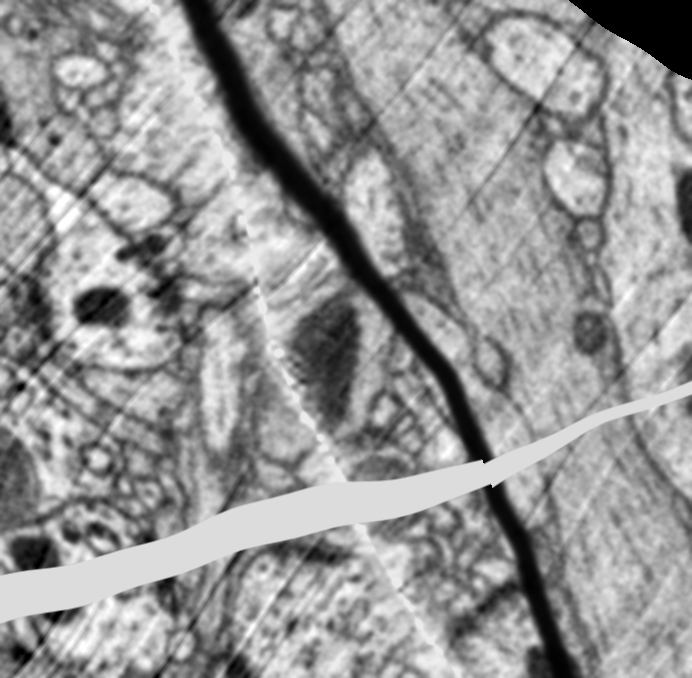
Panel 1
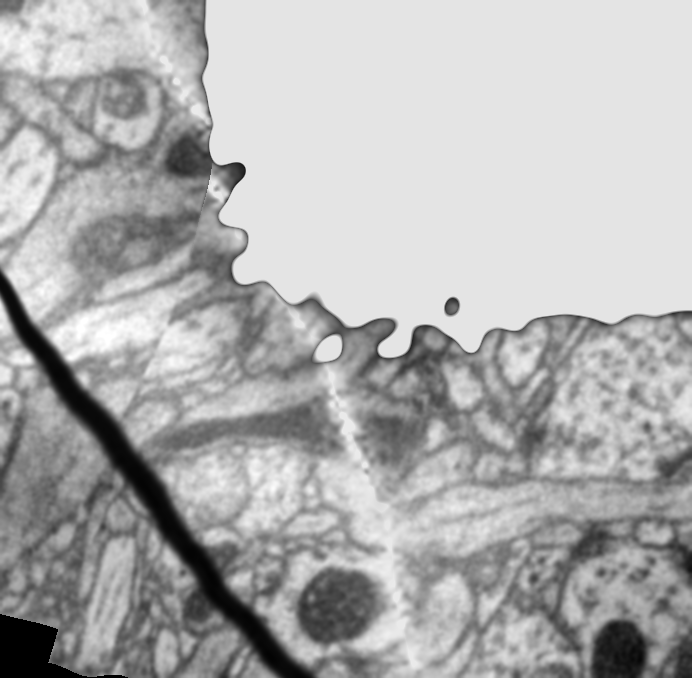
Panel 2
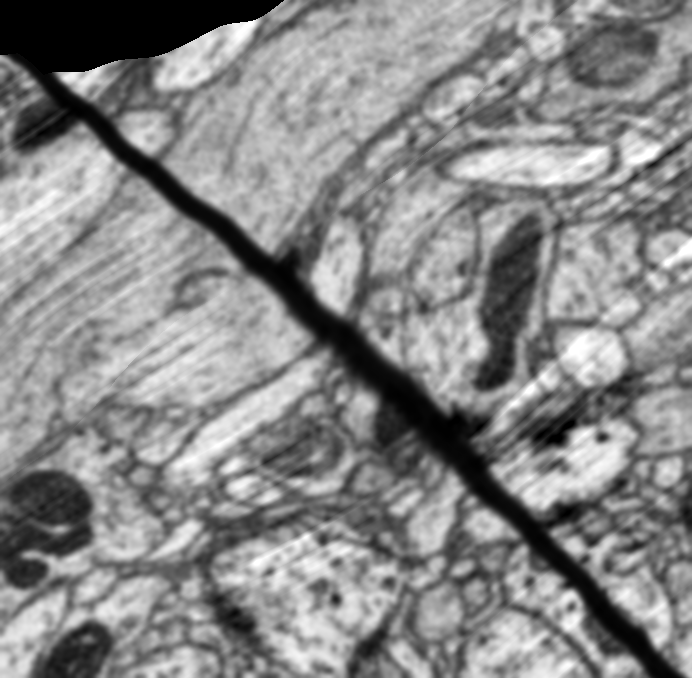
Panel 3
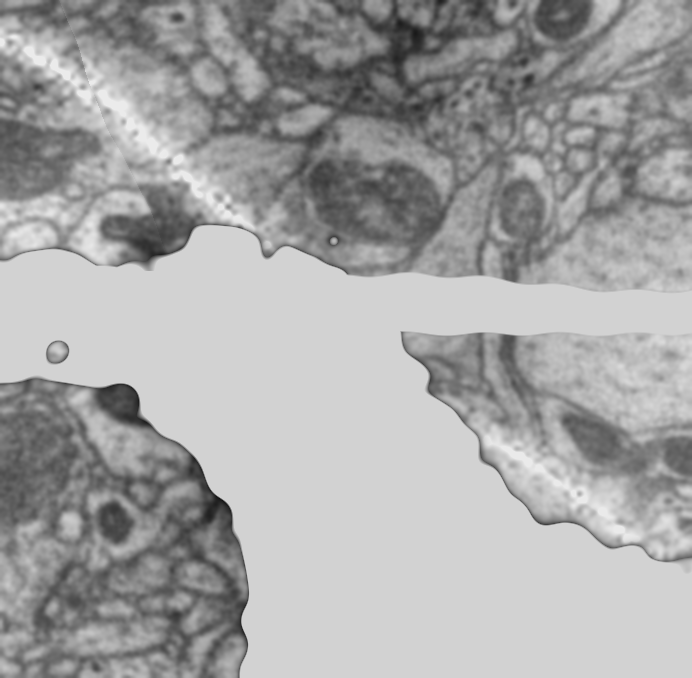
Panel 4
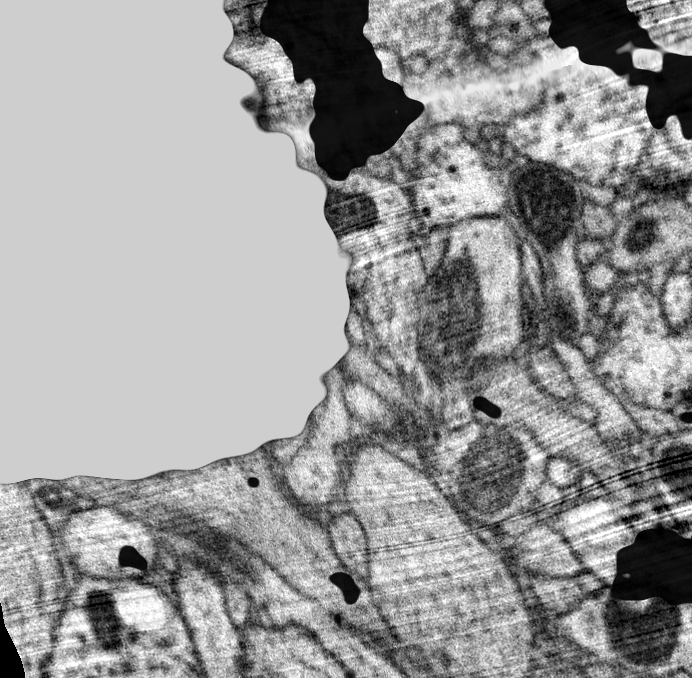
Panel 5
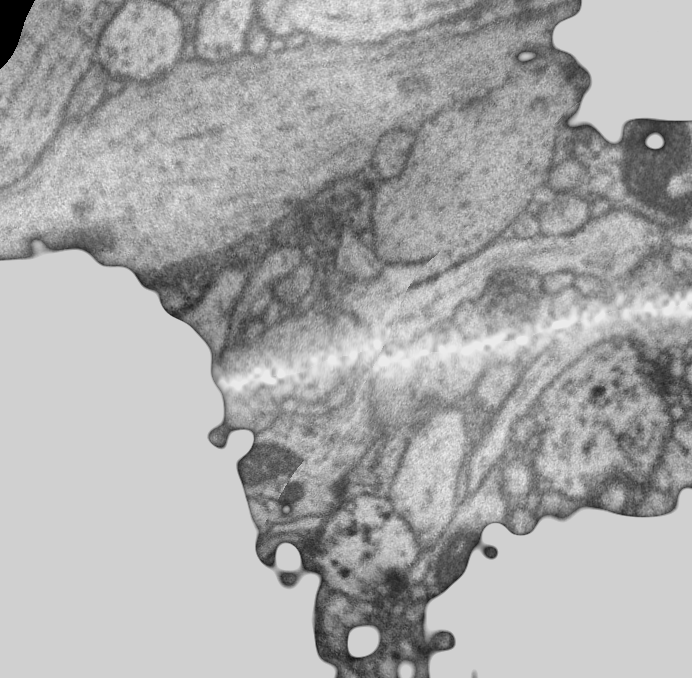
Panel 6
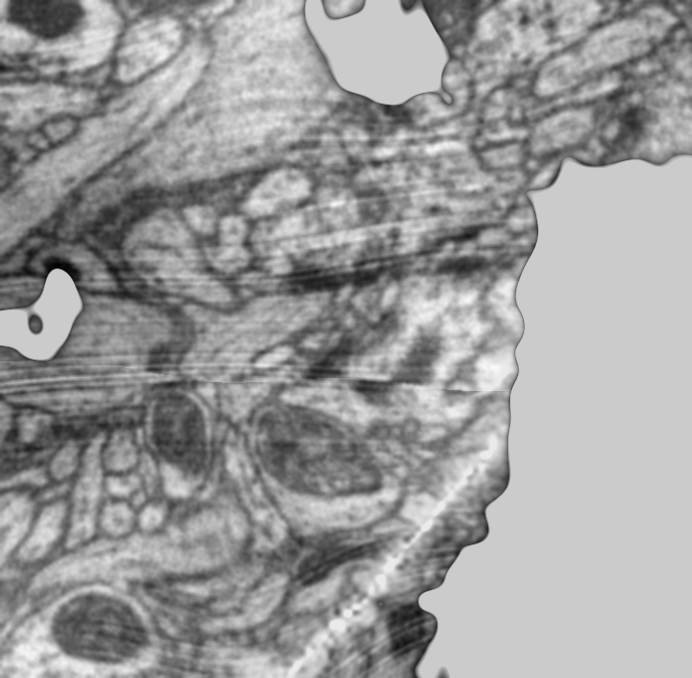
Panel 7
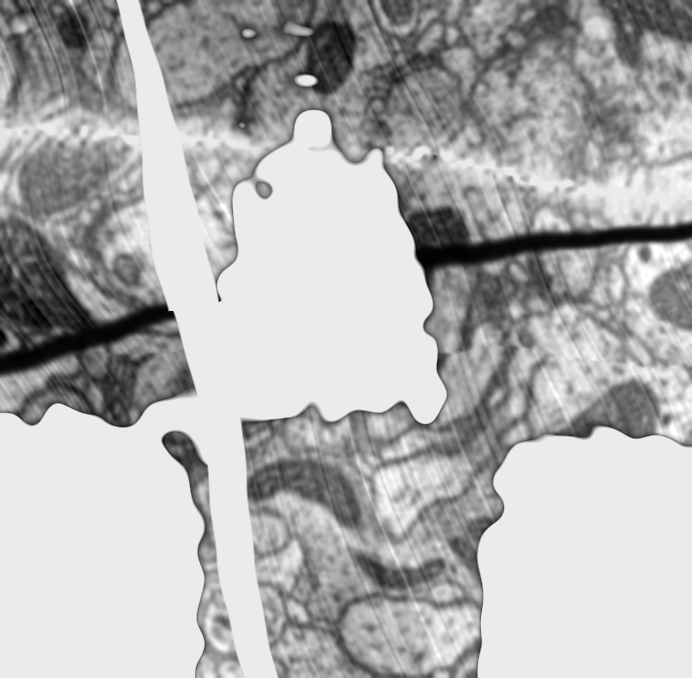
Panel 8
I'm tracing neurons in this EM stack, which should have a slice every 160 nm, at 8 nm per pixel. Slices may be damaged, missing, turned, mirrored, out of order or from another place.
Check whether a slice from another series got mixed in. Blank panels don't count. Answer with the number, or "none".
8

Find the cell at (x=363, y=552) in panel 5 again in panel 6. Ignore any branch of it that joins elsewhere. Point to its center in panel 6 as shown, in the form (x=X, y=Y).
(x=391, y=157)

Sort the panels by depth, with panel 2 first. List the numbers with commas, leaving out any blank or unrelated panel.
2, 1, 3, 6, 5, 7, 4

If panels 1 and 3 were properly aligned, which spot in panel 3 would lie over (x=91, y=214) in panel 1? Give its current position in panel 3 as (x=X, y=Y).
(x=637, y=372)

